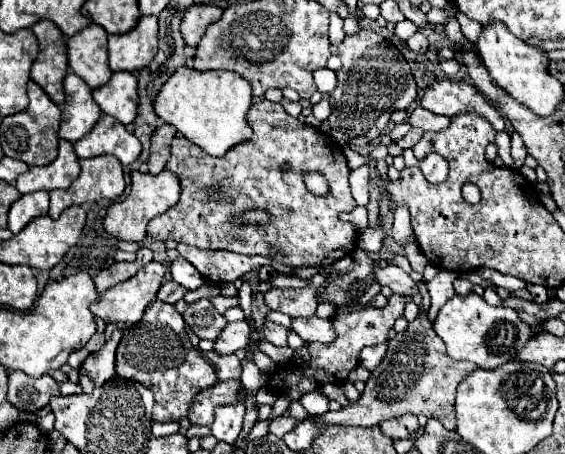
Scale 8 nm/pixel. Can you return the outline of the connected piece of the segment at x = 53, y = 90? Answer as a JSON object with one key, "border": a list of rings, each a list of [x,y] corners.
{"border":[[[38,21],[32,25],[32,33],[38,39],[38,57],[32,65],[30,79],[36,81],[44,93],[56,103],[64,103],[64,89],[62,79],[68,71],[66,63],[66,39],[60,29],[52,21]]]}

